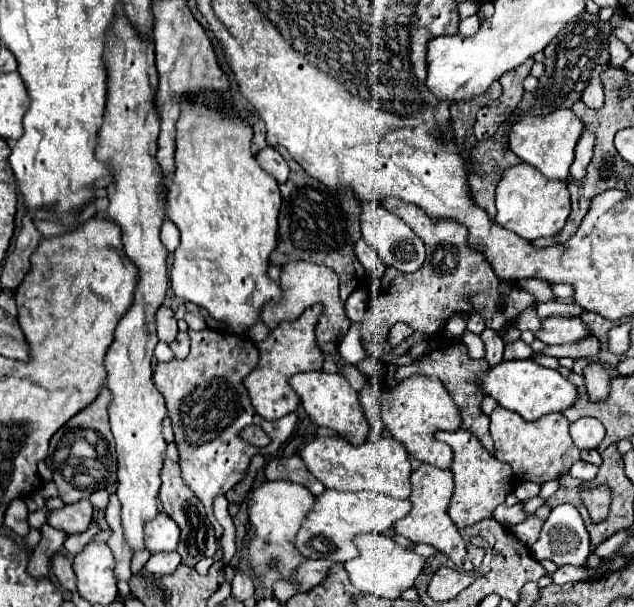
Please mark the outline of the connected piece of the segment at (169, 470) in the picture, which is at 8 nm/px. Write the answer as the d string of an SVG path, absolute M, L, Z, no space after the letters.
M170 458L164 460L164 468L160 472L162 476L162 488L160 488L160 500L164 506L164 512L178 524L178 528L182 530L180 536L180 544L178 544L178 554L182 556L182 564L186 566L196 566L202 558L206 556L214 556L218 542L214 536L214 528L206 516L204 504L196 498L196 494L188 488L188 484L184 482L182 474L180 474L180 466L176 462L172 462Z

